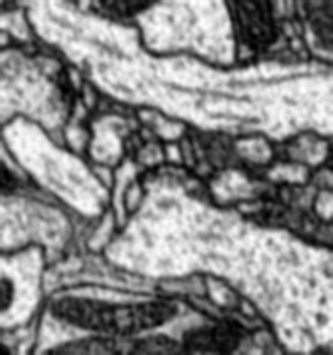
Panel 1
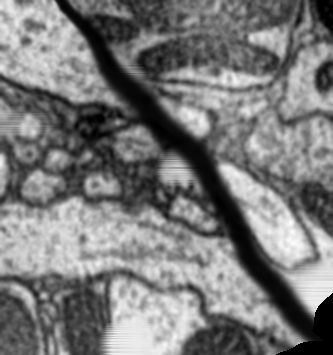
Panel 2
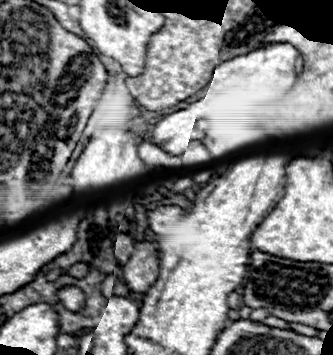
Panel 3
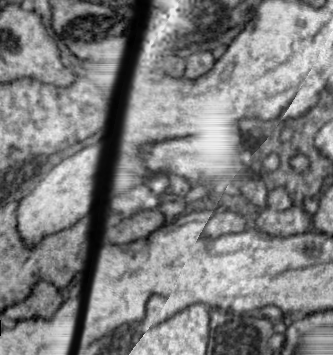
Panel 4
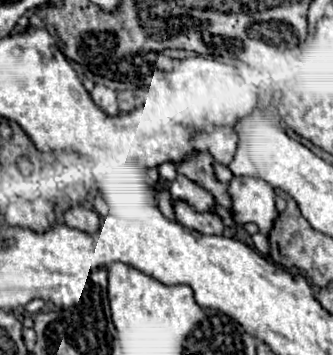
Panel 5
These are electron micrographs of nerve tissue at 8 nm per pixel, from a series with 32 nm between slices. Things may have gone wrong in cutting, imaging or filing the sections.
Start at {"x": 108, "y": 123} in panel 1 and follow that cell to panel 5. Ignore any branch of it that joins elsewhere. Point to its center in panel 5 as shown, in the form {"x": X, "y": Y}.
{"x": 254, "y": 201}

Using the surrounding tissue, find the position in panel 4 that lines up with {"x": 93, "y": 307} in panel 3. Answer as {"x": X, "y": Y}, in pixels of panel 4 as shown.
{"x": 300, "y": 185}

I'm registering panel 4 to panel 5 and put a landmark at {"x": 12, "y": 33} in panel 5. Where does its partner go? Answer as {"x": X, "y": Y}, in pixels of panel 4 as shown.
{"x": 300, "y": 4}

